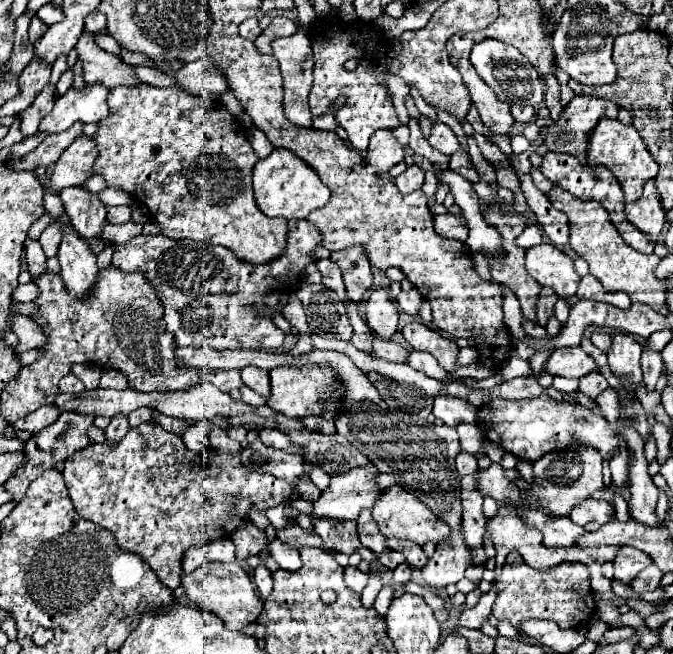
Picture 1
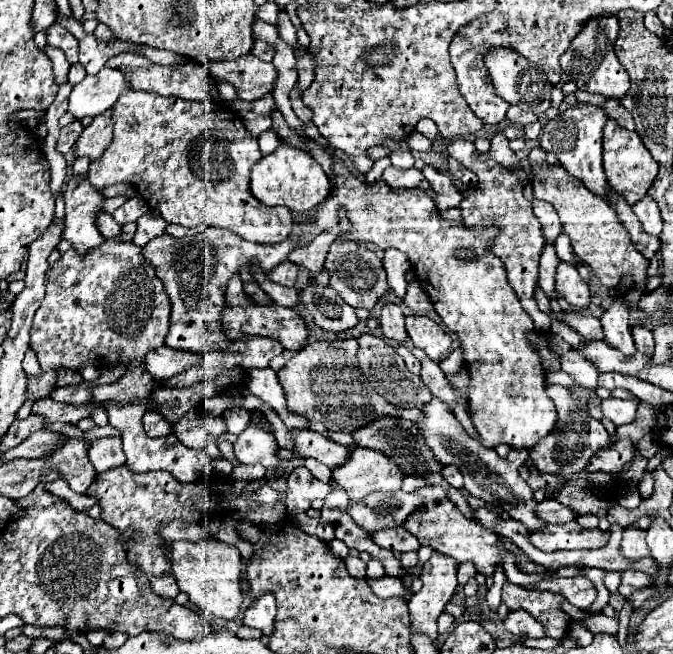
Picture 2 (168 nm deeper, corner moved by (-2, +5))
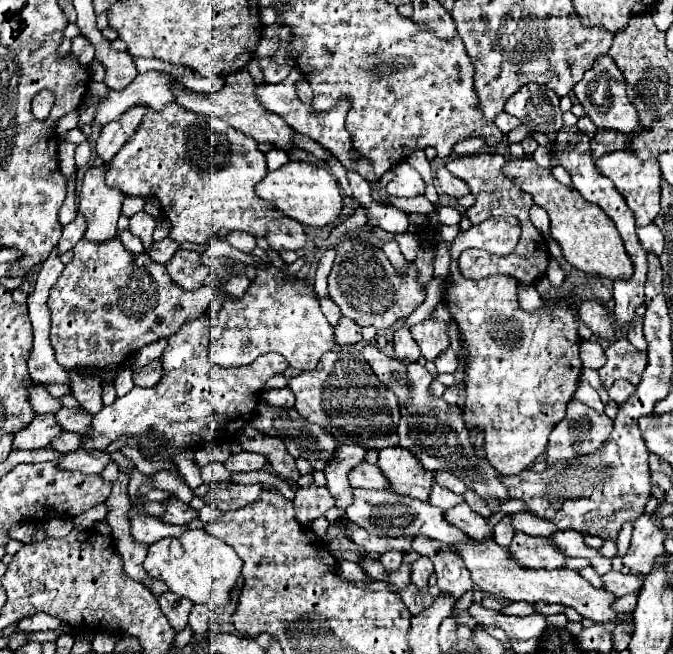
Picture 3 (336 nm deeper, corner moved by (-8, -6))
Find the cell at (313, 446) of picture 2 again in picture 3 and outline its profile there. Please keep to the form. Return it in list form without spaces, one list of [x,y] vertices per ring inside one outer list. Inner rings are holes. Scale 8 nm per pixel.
[[[368,462],[356,464],[348,472],[348,482],[352,488],[372,488],[372,490],[384,490],[384,476],[380,476],[380,468]]]

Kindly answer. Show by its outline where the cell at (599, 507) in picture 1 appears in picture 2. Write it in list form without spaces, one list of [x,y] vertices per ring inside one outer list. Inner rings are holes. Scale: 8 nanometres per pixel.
[[[544,499],[538,505],[538,515],[546,523],[570,523],[570,521],[574,521],[578,517],[572,509],[568,509],[566,505],[558,503],[556,499]]]

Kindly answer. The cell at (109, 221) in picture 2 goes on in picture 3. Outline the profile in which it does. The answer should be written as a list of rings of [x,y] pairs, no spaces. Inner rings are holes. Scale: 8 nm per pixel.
[[[122,230],[122,232],[118,234],[118,238],[120,238],[120,242],[124,244],[124,248],[126,248],[126,250],[130,250],[130,252],[134,252],[134,254],[144,252],[144,244],[142,244],[142,240],[140,240],[138,236],[130,234],[128,230]]]

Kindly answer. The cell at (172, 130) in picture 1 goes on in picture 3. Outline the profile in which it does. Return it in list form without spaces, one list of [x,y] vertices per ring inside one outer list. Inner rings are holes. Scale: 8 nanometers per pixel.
[[[166,104],[162,110],[148,110],[140,122],[140,128],[132,134],[132,138],[118,150],[118,154],[108,162],[106,184],[130,196],[158,198],[162,204],[164,216],[170,220],[172,230],[170,238],[178,244],[192,242],[198,246],[206,246],[210,238],[218,232],[244,230],[254,234],[256,238],[264,238],[272,250],[300,250],[306,244],[306,234],[302,224],[296,220],[288,220],[288,216],[280,216],[272,204],[264,204],[254,192],[254,186],[268,174],[264,154],[258,150],[258,142],[250,136],[244,136],[240,130],[224,124],[222,120],[200,116],[180,108],[178,104]]]

